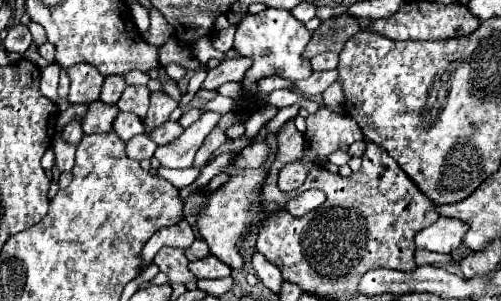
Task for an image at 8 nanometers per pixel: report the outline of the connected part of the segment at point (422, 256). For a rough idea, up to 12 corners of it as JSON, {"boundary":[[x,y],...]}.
{"boundary":[[415,252],[415,264],[447,264],[449,254]]}

